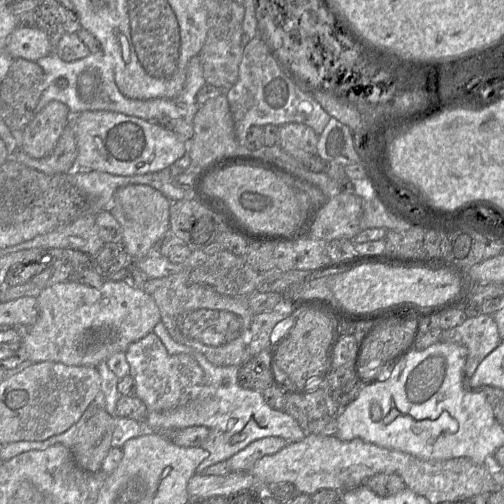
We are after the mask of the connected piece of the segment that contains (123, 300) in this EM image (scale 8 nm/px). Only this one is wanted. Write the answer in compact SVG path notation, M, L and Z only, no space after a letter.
M68 280L43 288L41 293L37 297L37 301L39 308L38 318L36 322L28 329L28 332L25 336L25 349L28 355L28 359L33 363L51 361L62 363L68 366L97 367L101 362L107 361L107 359L112 354L116 352L125 352L131 343L145 337L150 332L153 332L153 329L156 326L156 324L161 321L160 310L152 296L146 293L142 287L136 287L129 281L123 280L106 280L100 287L92 287L75 280Z

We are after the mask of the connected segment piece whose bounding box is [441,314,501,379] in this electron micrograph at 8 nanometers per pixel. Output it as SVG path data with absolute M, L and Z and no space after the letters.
M479 315L451 329L443 330L441 341L461 344L468 350L464 375L467 379L476 371L482 360L501 342L493 315Z

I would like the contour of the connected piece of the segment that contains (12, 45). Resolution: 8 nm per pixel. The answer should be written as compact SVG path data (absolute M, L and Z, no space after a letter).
M18 25L7 38L7 53L13 58L37 61L51 53L48 35L38 27Z

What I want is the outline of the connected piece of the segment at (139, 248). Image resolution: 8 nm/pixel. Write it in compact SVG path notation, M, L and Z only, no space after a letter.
M129 184L117 189L109 205L109 212L121 225L122 244L130 259L147 257L151 248L170 232L170 205L171 201L163 193L148 185Z

